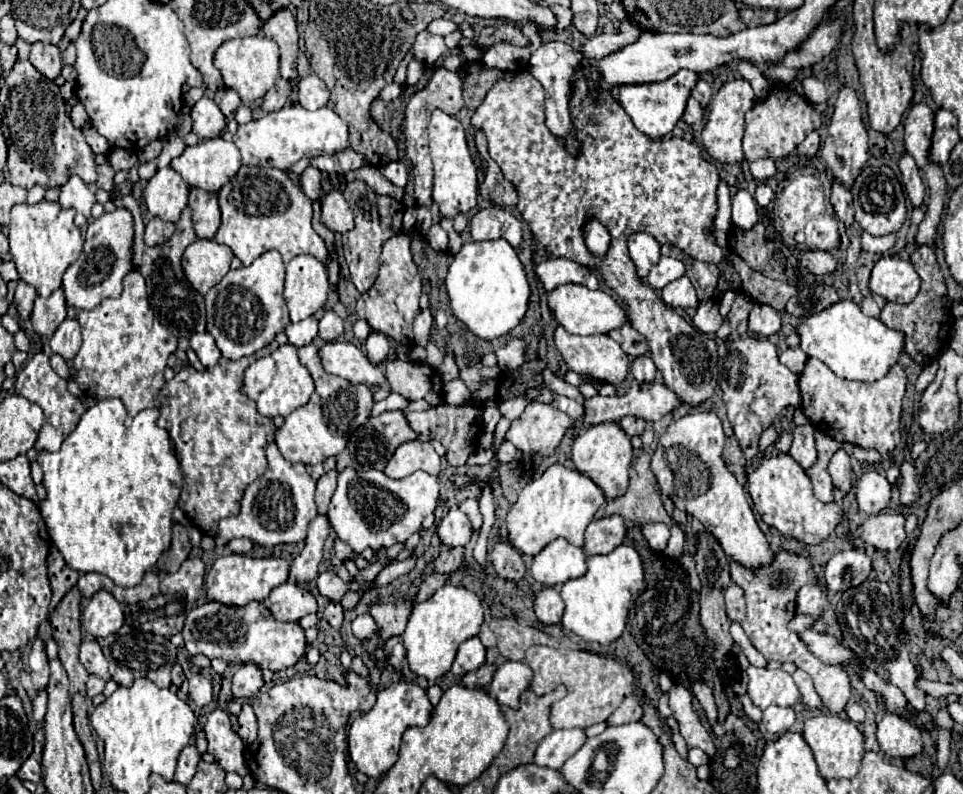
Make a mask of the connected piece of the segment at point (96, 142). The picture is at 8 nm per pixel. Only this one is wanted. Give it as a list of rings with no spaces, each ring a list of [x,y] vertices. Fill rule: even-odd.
[[[85,124],[83,126],[83,134],[85,134],[85,140],[87,140],[87,144],[93,148],[93,152],[95,154],[107,154],[109,152],[109,142],[107,142],[107,138],[103,138],[101,134],[97,134],[97,130],[91,126],[91,124]]]

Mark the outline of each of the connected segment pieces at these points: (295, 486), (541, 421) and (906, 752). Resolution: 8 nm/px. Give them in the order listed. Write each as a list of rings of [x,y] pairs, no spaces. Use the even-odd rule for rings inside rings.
[[[275,442],[267,444],[267,470],[251,482],[239,502],[239,514],[233,518],[223,518],[219,522],[219,532],[215,536],[217,546],[225,546],[231,538],[249,538],[261,546],[275,546],[283,542],[305,540],[309,522],[317,516],[317,506],[313,500],[315,482],[305,472],[303,464],[293,464],[285,460]]]
[[[527,404],[523,414],[511,422],[507,440],[523,452],[553,454],[573,420],[559,410],[545,410],[545,404]]]
[[[887,712],[877,724],[879,748],[893,758],[911,758],[921,752],[921,730],[905,718]]]

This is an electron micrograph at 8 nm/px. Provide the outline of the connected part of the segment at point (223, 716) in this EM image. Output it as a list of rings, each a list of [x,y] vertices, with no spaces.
[[[215,708],[205,722],[205,734],[209,740],[209,752],[217,758],[217,764],[223,766],[227,772],[237,772],[239,776],[249,774],[247,762],[243,758],[245,744],[243,740],[233,732],[229,714],[221,708]]]

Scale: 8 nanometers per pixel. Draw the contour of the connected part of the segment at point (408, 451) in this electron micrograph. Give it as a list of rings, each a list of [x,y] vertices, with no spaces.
[[[411,440],[401,444],[385,466],[385,474],[391,478],[405,478],[415,470],[425,470],[427,474],[433,474],[433,476],[441,472],[439,454],[433,450],[429,442]]]

